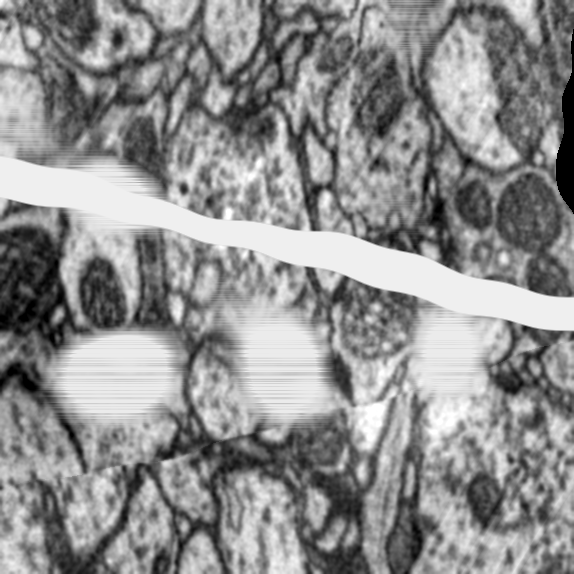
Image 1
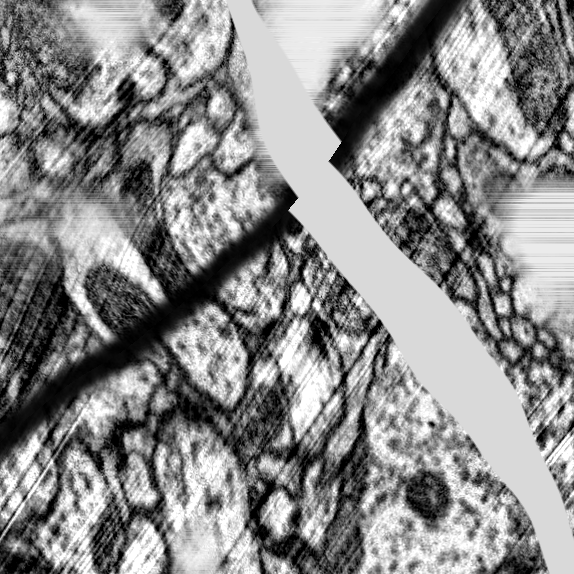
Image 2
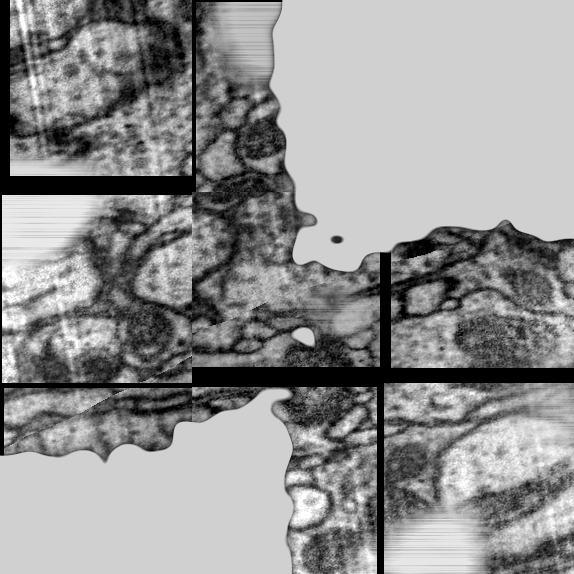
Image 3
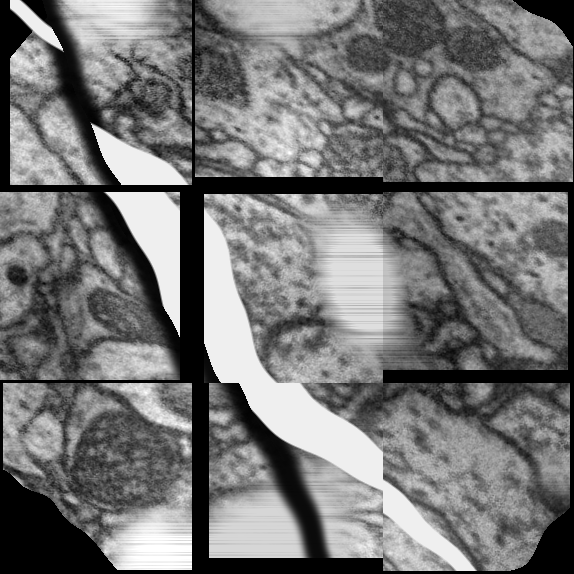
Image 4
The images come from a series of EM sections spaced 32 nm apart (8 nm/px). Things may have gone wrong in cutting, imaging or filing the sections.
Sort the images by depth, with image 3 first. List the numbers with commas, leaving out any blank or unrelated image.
3, 1, 4, 2

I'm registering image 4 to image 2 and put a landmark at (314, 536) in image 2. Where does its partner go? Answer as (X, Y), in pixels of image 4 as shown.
(519, 345)

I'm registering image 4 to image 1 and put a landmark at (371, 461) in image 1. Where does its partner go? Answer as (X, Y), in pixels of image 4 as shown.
(447, 297)

